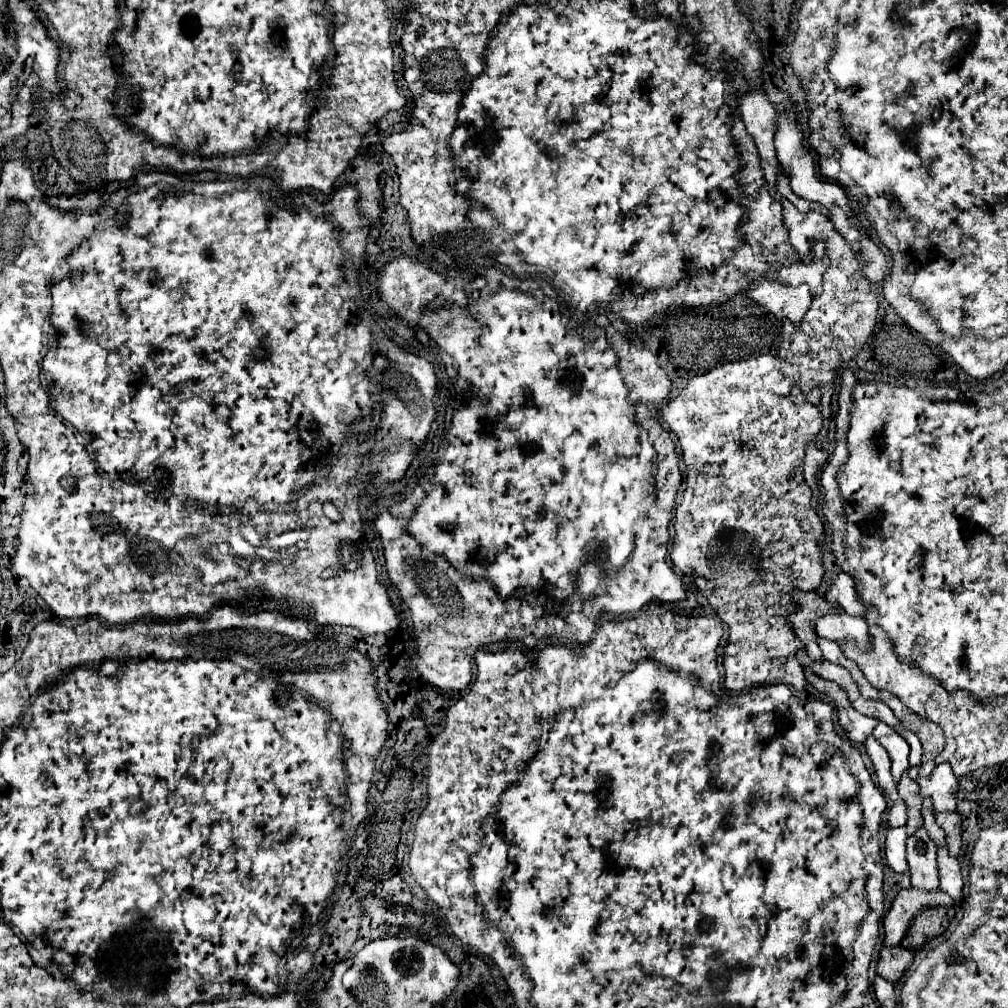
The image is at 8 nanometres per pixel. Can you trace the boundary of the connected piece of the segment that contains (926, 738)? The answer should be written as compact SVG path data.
M881 692L881 700L893 710L893 714L899 718L899 722L909 728L911 732L917 734L917 738L923 744L923 762L919 766L919 776L929 776L931 770L935 768L935 756L943 750L945 746L945 738L943 738L943 730L927 720L927 718L919 718L915 712L907 710L907 706L903 706L903 702L899 702L899 698L895 698L889 692Z

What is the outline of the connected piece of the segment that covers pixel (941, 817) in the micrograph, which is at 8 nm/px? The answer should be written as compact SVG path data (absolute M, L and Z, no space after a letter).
M957 812L935 814L935 822L943 828L947 836L947 848L951 856L957 856L961 850L961 816Z

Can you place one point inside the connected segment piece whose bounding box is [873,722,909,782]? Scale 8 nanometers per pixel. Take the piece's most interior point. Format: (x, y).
(898, 749)

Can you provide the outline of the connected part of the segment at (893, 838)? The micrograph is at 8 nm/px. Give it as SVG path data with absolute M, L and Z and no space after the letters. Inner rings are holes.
M889 828L887 830L887 840L885 840L885 858L887 864L899 872L899 874L907 874L907 860L905 860L905 840L907 840L907 832L901 828Z

